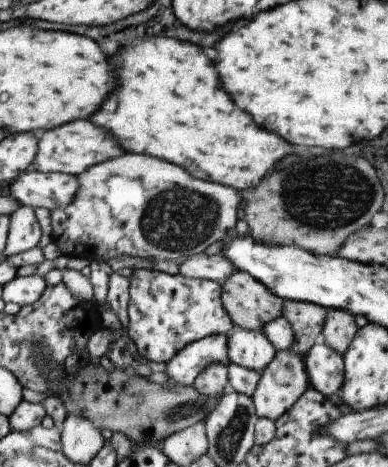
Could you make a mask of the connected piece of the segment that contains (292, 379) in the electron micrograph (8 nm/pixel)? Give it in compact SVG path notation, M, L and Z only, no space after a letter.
M289 350L277 351L268 367L260 374L254 393L248 395L254 405L256 417L266 417L266 419L274 421L294 405L294 401L308 389L308 385L309 378L306 375L303 357Z

